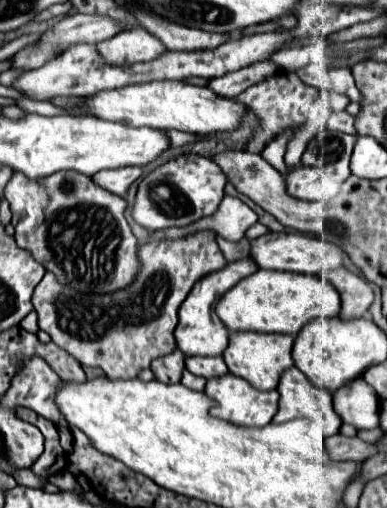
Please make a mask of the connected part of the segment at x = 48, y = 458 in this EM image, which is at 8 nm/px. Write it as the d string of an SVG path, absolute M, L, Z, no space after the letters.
M17 409L17 417L33 423L45 437L45 451L41 453L37 463L33 463L31 471L37 477L43 477L43 479L47 479L53 473L61 473L67 467L67 453L59 445L57 425L53 425L51 421L47 421L45 417L41 417L41 415L37 415L35 411L29 411L29 409Z

